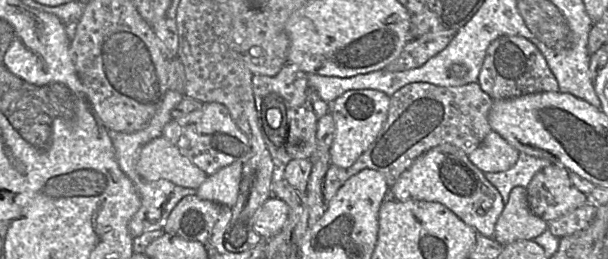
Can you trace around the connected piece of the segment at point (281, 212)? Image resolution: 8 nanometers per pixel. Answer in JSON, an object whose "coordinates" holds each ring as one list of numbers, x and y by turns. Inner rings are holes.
{"coordinates":[[271,195,254,216,254,231,267,241,283,229,288,215,288,204]]}

